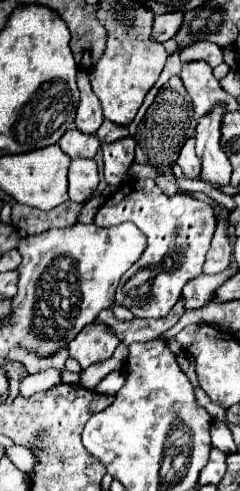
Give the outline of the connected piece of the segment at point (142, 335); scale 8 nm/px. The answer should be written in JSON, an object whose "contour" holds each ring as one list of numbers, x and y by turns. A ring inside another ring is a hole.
{"contour":[[179,300,175,304,175,308,161,320,141,320,141,318,135,318,131,322,121,322,121,320,115,318,113,310,107,308,107,310,103,310,99,314,99,318,95,322,107,324,107,328,115,332,119,342,125,342,129,346,133,342,147,342,147,340,159,338,165,330,169,330,181,318,183,312,185,312,185,306,183,306,183,300]]}

